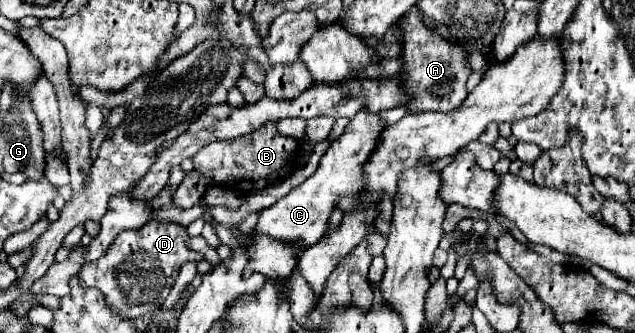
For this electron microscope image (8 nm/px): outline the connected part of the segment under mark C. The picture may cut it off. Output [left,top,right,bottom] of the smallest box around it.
[250,110,384,248]

